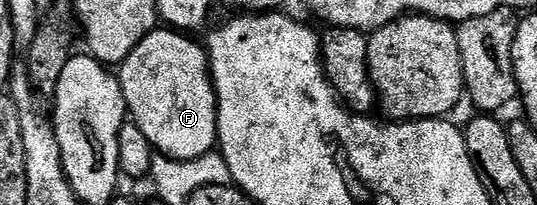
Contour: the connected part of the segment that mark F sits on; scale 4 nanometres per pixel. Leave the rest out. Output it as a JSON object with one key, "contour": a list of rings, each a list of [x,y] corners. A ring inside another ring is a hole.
{"contour":[[[157,28],[152,30],[138,44],[138,48],[134,48],[134,52],[130,52],[130,56],[126,56],[126,60],[121,62],[118,67],[120,87],[128,105],[128,114],[130,115],[131,121],[135,122],[138,128],[142,128],[146,140],[150,140],[153,151],[159,152],[163,157],[177,158],[178,160],[194,160],[203,154],[213,153],[218,146],[216,140],[216,87],[212,85],[212,71],[208,64],[208,55],[205,47],[201,43],[199,46],[198,43],[191,42],[188,38],[191,37],[187,33],[177,32],[171,28]]]}

